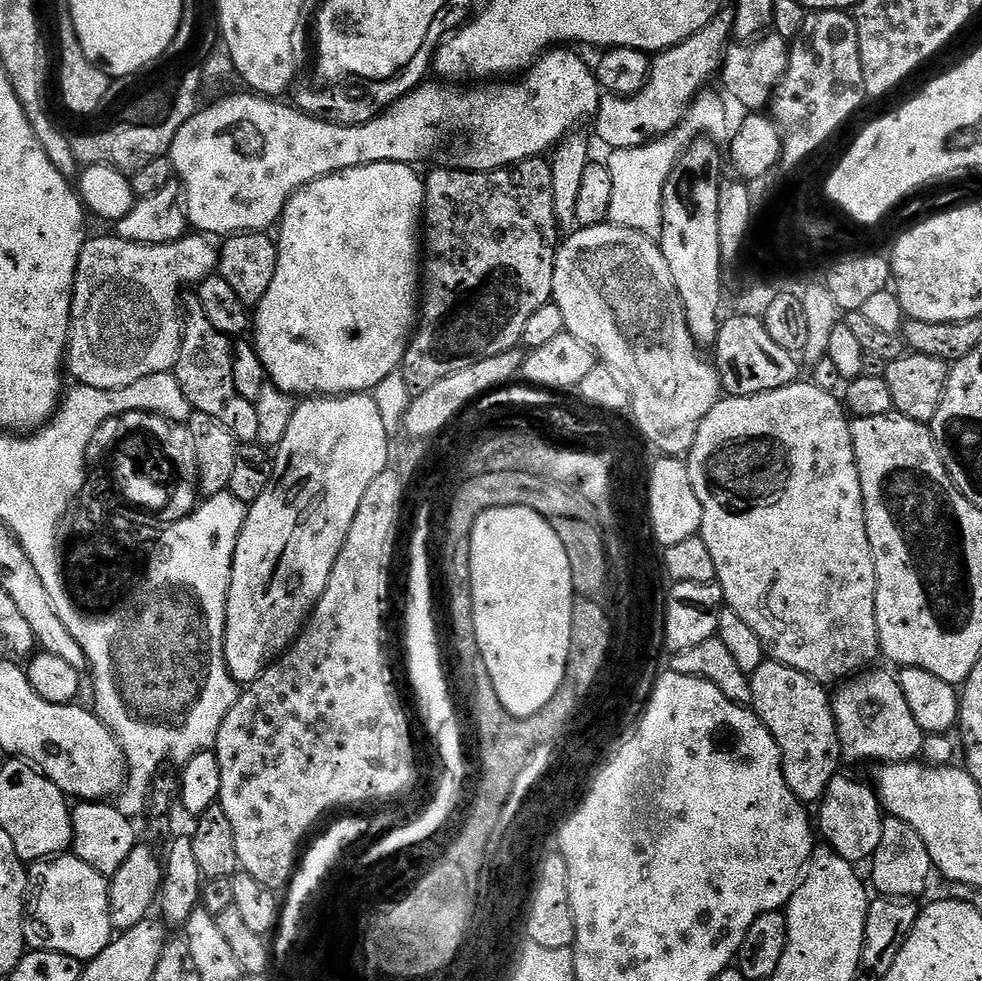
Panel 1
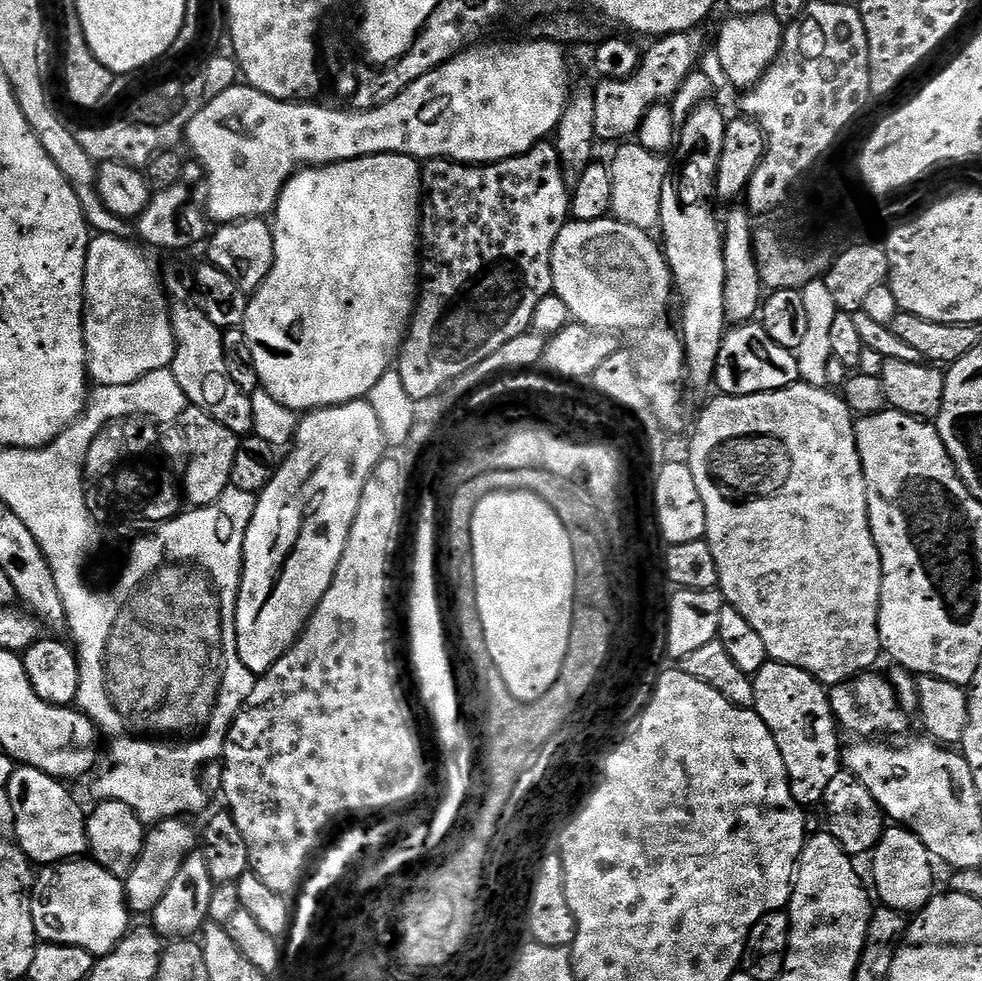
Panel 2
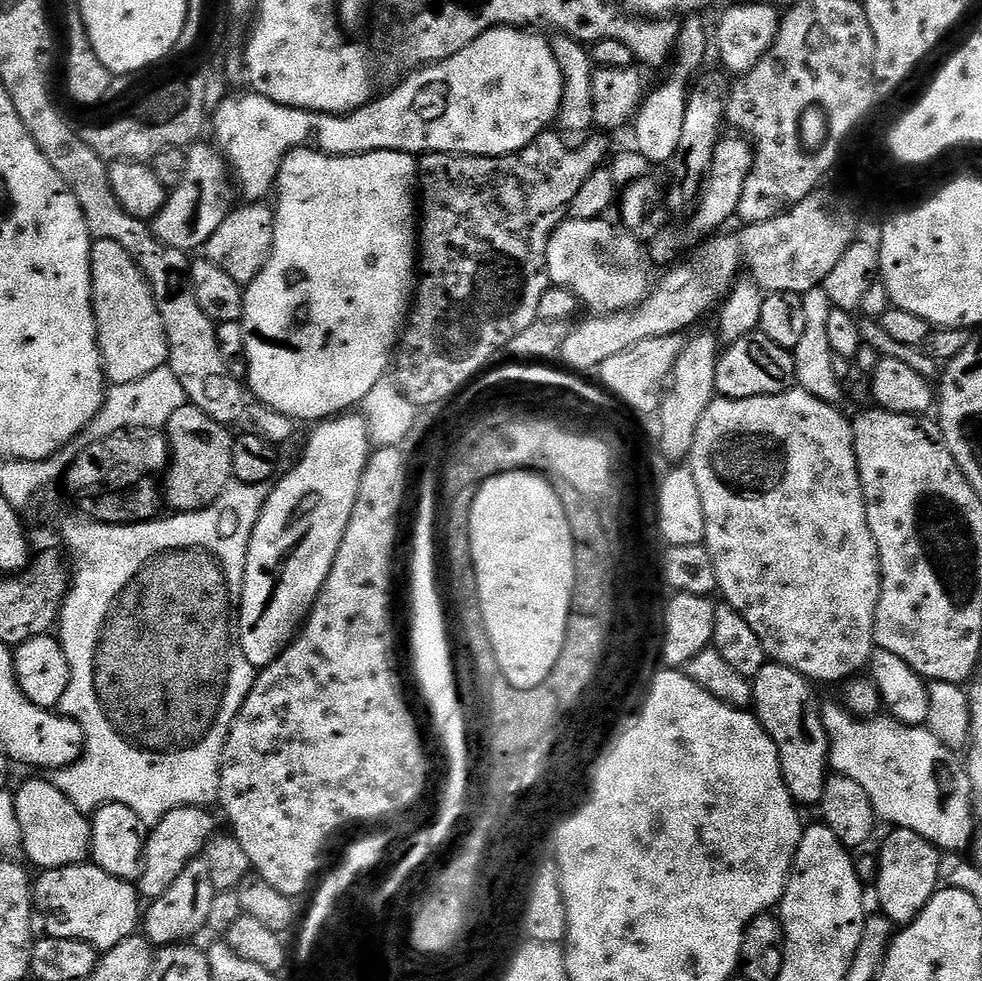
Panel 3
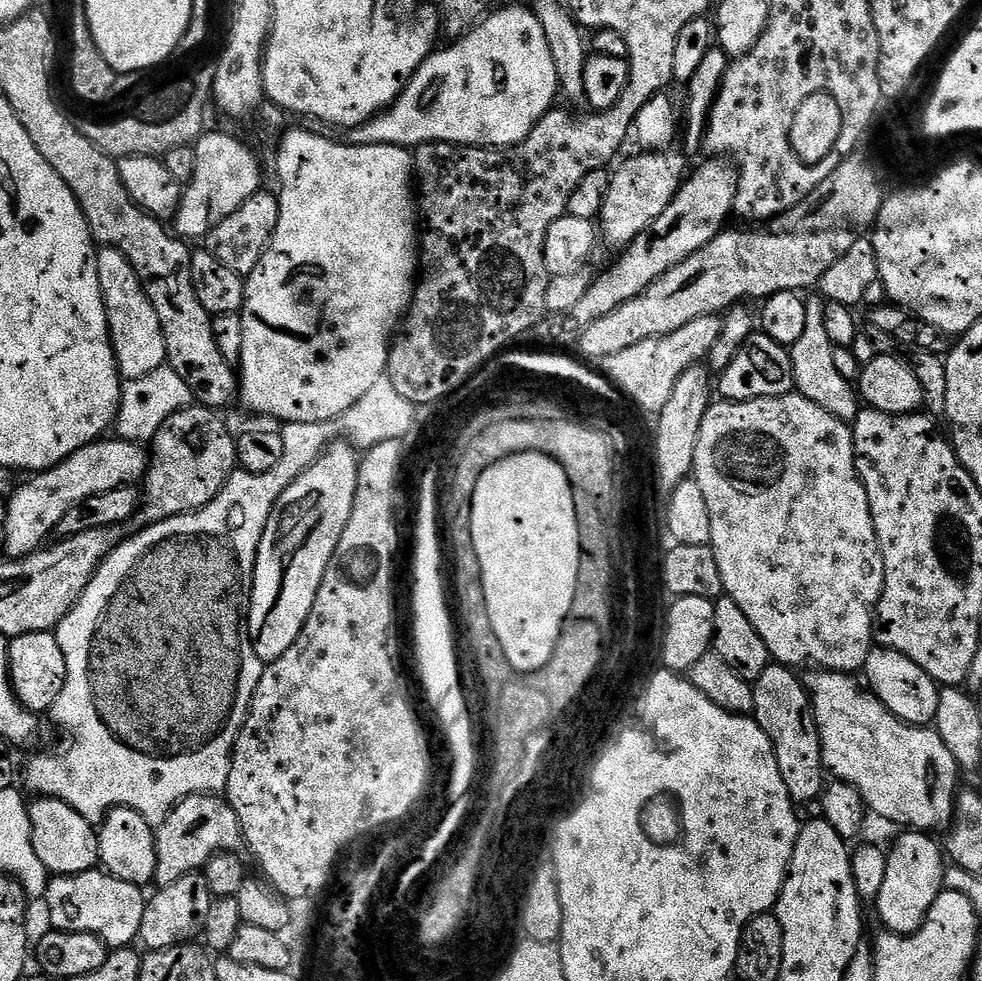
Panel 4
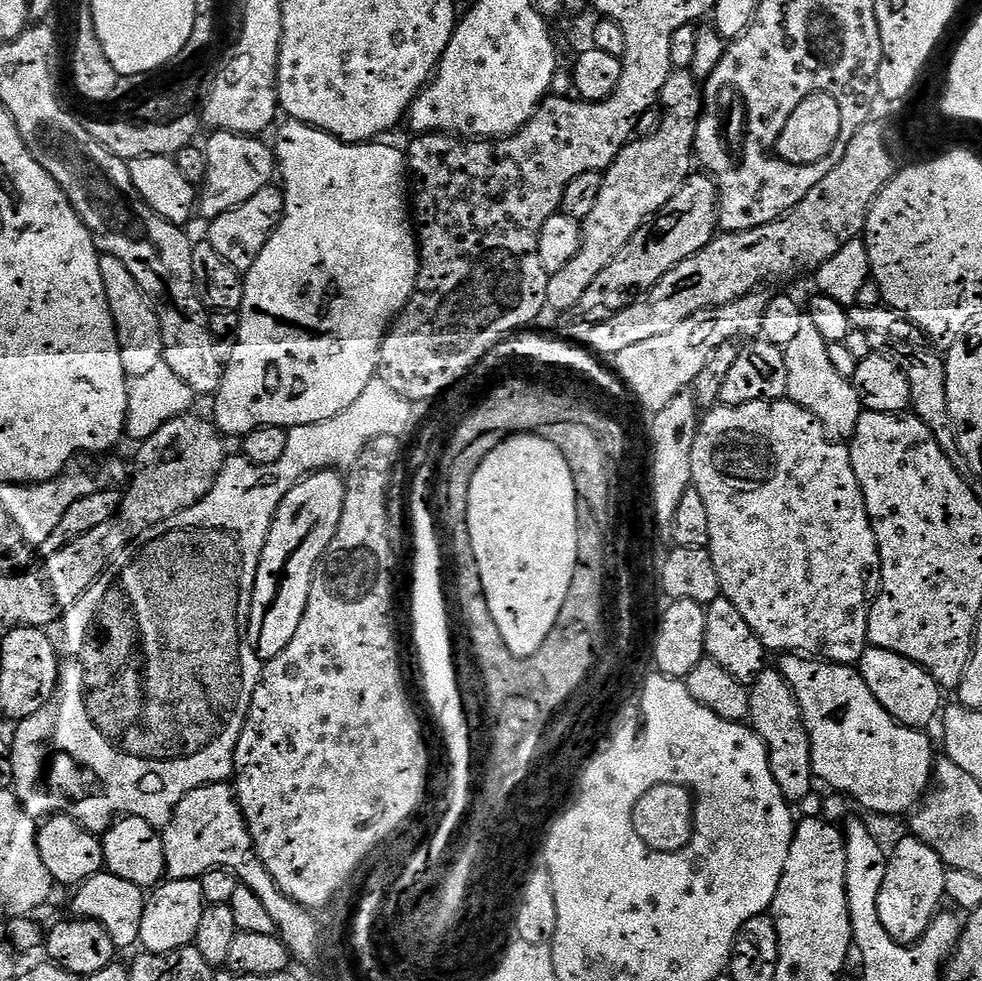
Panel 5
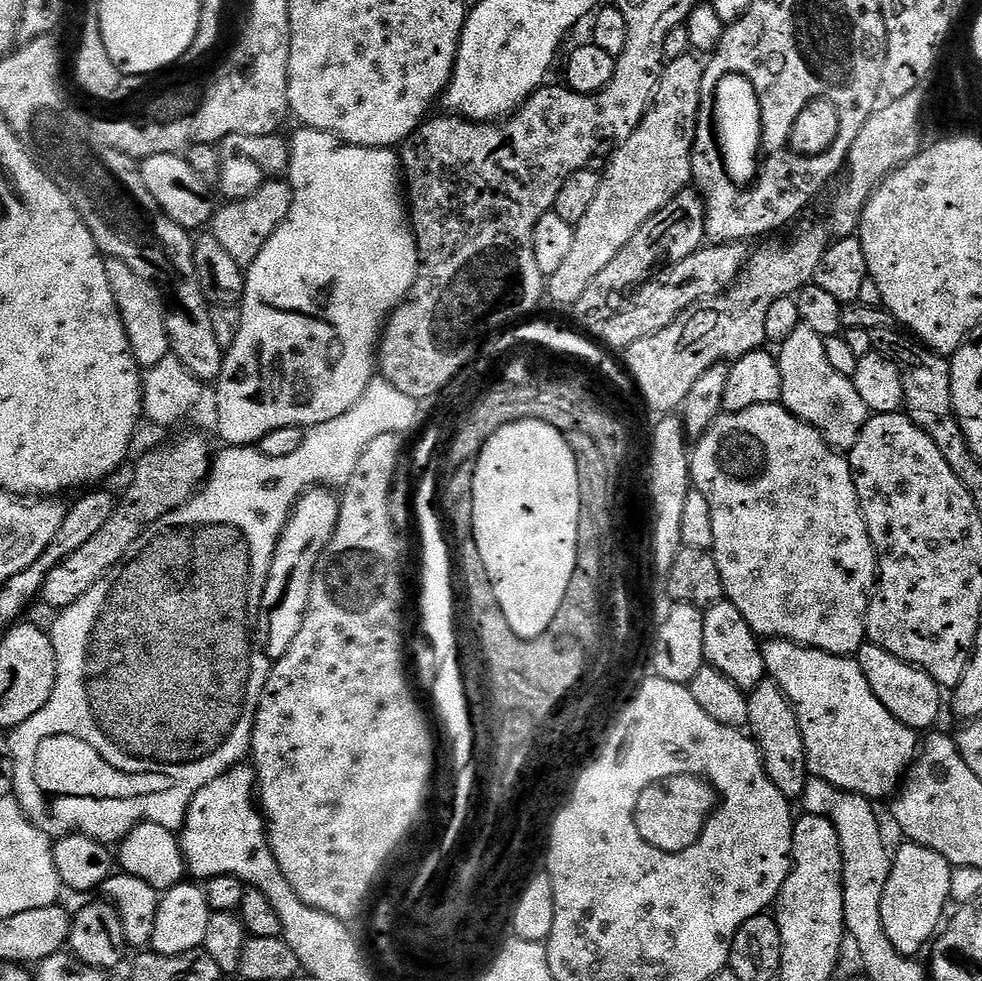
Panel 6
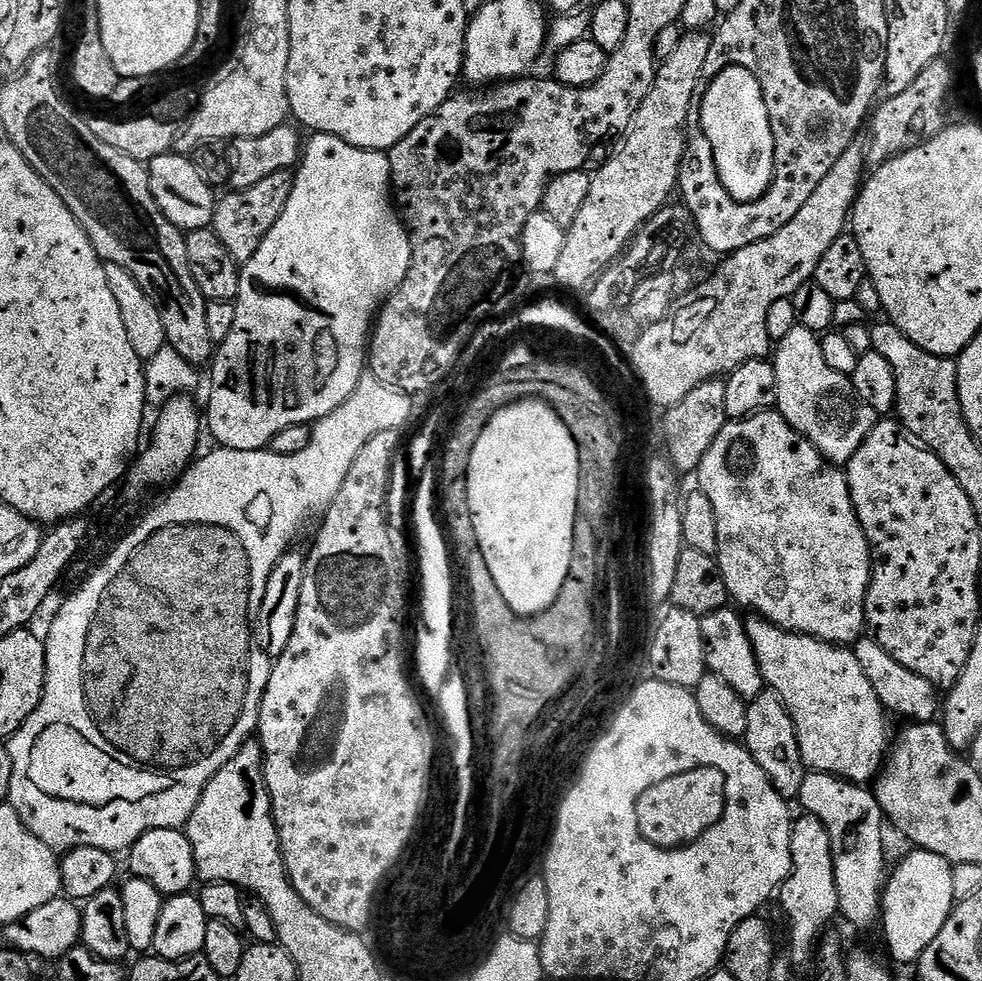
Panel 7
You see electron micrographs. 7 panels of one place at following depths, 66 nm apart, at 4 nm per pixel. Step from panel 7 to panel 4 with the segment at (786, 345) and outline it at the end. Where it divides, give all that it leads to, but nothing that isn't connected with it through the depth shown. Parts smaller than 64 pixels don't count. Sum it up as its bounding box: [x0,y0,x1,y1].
[790,298,862,422]

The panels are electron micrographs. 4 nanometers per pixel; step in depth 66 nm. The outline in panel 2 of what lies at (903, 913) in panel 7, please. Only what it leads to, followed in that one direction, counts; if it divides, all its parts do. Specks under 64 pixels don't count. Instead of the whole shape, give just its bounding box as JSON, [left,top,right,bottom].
[870,826,936,914]

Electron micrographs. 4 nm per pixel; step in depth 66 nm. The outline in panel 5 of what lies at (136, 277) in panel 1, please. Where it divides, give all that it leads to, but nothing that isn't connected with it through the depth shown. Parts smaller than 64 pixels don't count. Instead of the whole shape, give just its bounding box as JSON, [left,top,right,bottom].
[101,255,164,378]

